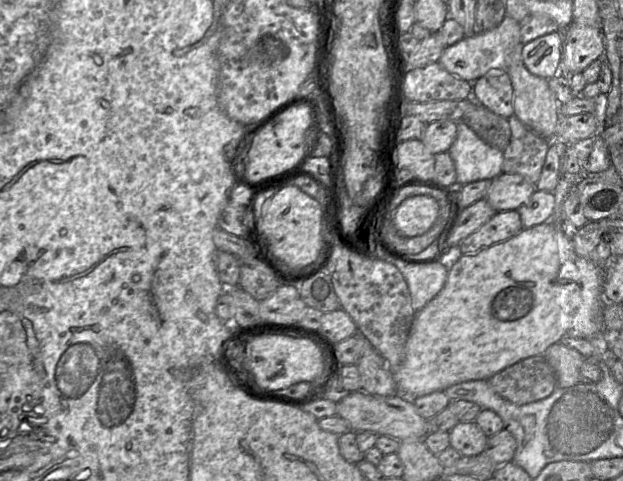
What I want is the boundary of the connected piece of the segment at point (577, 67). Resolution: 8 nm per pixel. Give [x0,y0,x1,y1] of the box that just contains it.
[560,22,605,74]

